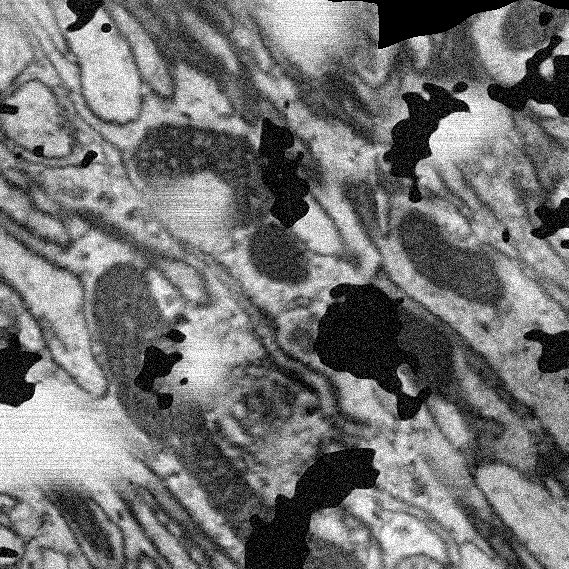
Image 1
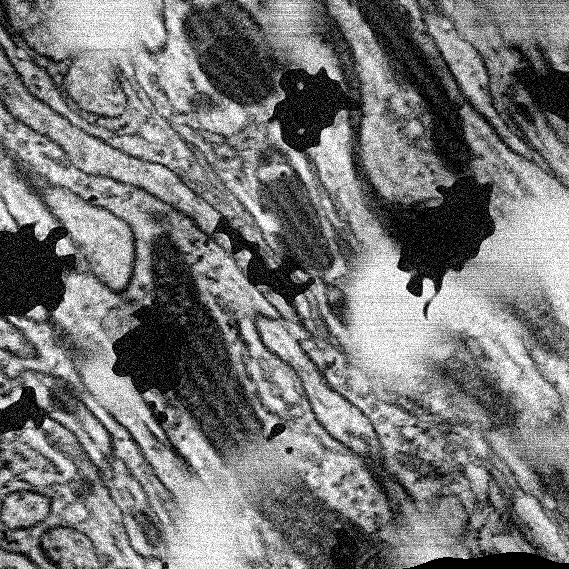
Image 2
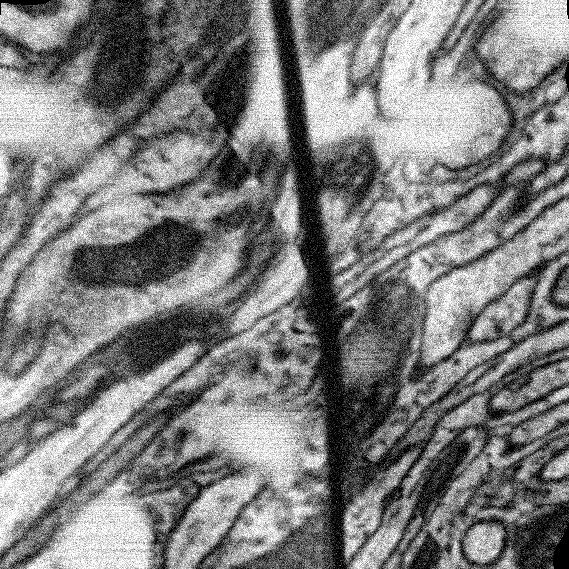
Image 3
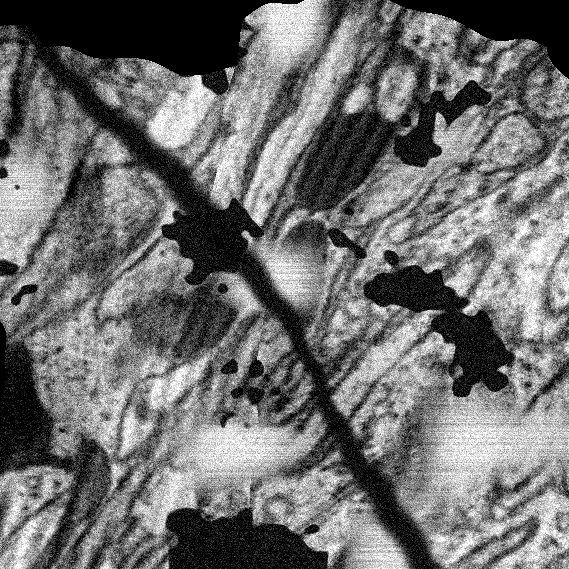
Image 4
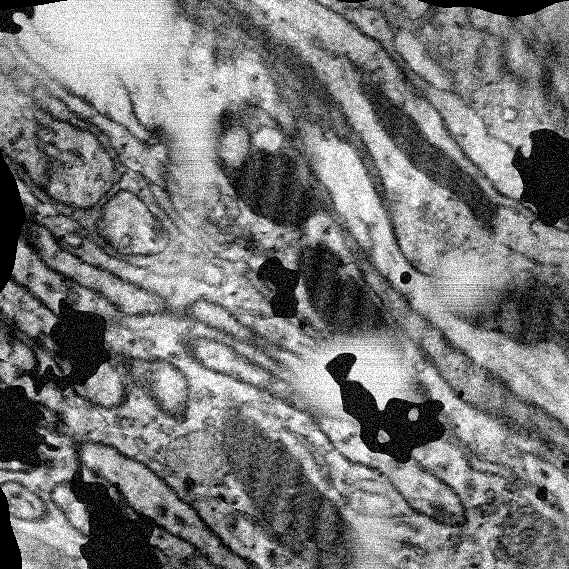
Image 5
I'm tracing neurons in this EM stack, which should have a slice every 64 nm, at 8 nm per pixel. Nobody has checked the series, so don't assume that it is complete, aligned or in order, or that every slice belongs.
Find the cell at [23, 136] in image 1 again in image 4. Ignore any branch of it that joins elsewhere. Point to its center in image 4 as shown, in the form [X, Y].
[516, 141]

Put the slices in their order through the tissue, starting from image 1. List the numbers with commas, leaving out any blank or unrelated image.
1, 3, 2, 5, 4

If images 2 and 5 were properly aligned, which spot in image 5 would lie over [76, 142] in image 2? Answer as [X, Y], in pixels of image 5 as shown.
[117, 290]

